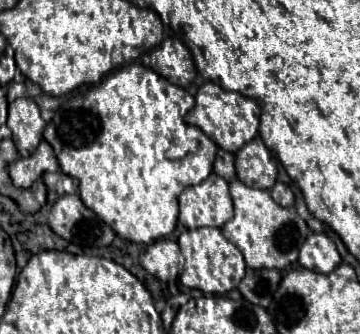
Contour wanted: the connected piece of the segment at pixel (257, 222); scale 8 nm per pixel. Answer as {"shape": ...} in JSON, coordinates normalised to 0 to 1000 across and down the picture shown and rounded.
{"shape":[[[664,539],[636,545],[642,593],[653,611],[653,647],[614,683],[625,713],[647,725],[681,766],[692,802],[769,802],[786,808],[792,796],[825,784],[831,737],[858,707],[853,665],[819,635],[819,623],[775,617],[742,569],[692,563]]]}

